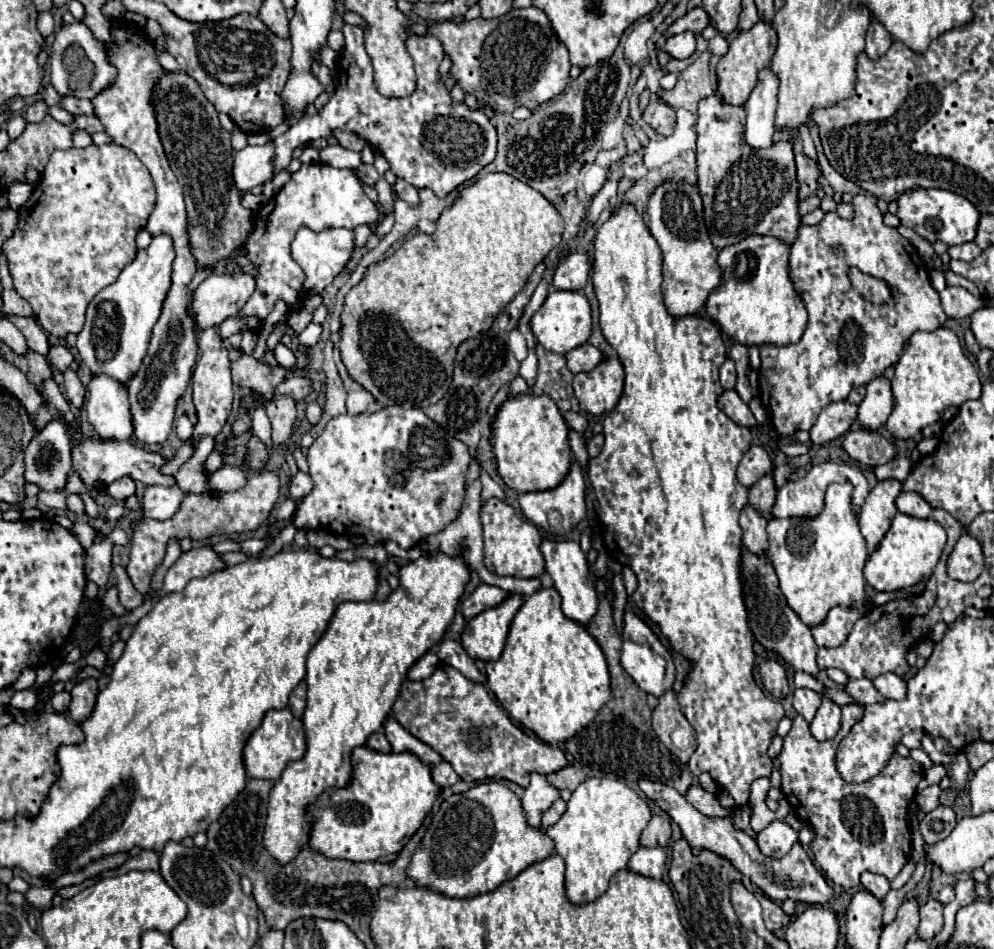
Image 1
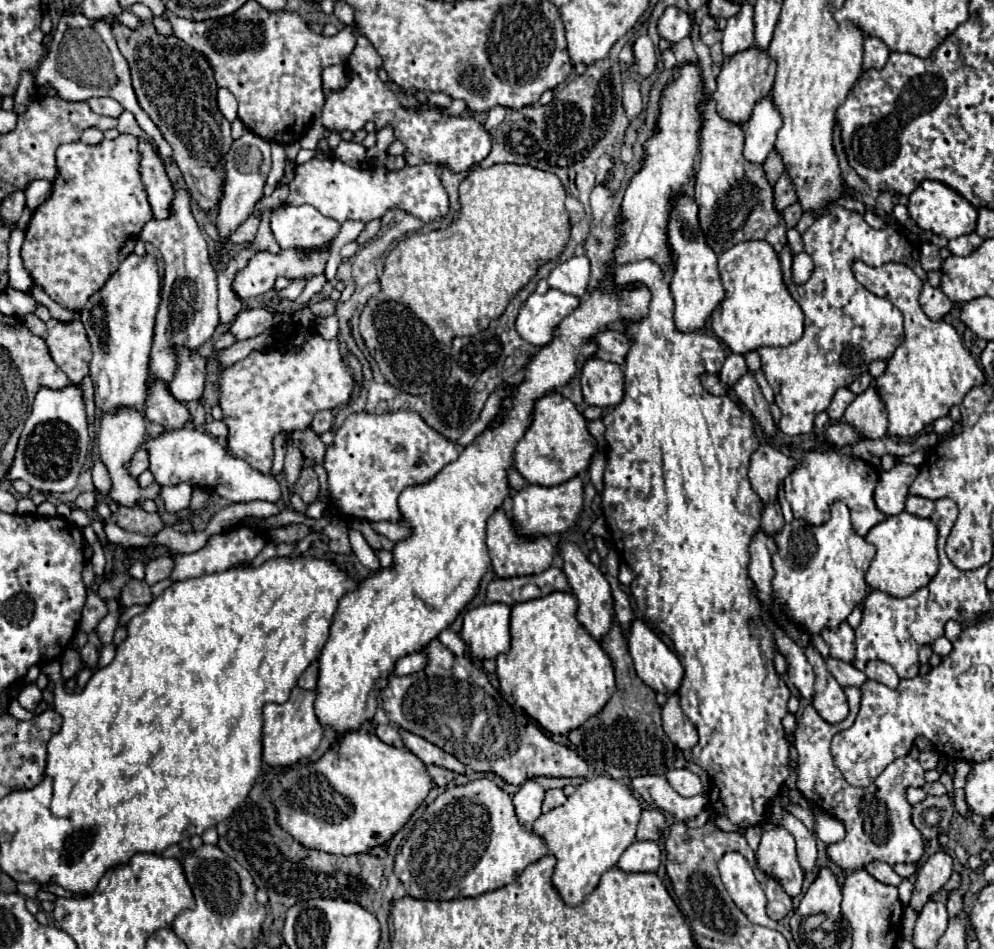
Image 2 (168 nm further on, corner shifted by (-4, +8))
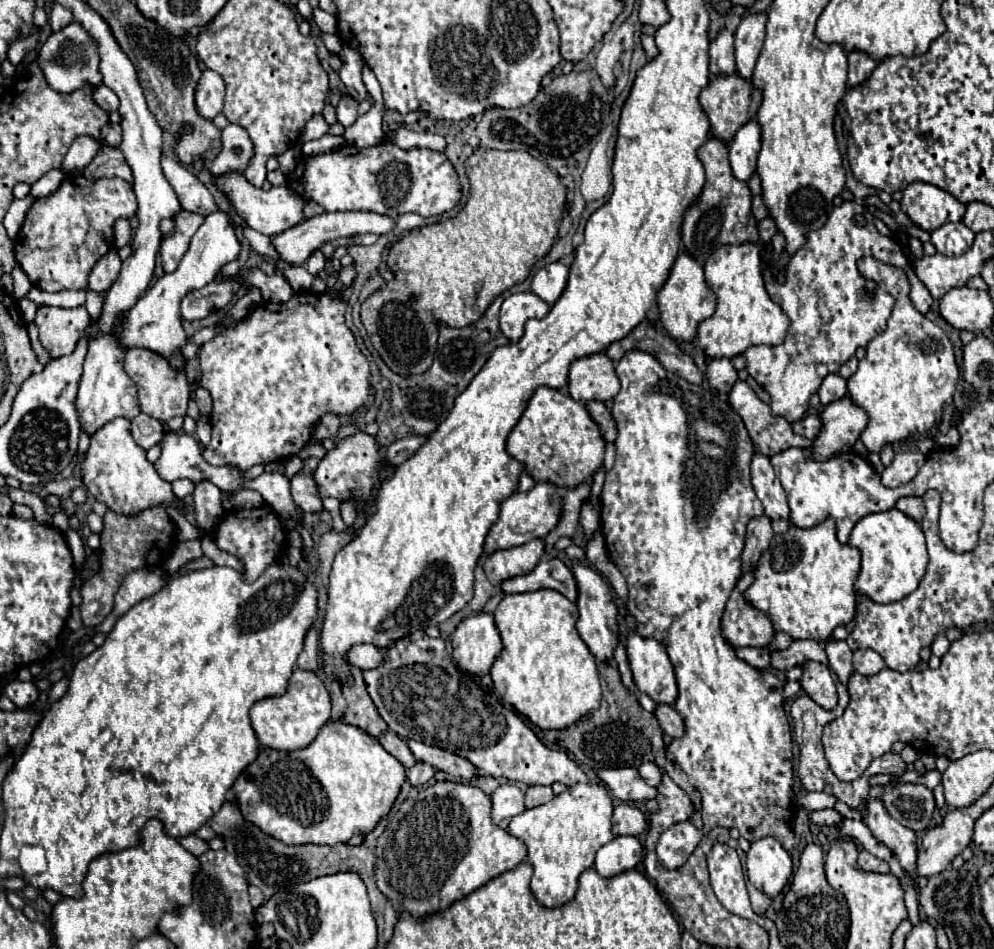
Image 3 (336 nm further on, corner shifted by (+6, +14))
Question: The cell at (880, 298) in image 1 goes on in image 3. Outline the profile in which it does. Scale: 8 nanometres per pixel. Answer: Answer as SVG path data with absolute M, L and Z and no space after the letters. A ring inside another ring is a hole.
M862 258L858 270L864 278L880 282L882 288L896 298L886 332L878 334L866 346L866 356L848 378L850 400L868 414L868 426L862 430L860 440L868 452L880 452L882 446L924 434L940 422L944 406L952 402L960 380L960 368L946 332L912 306L908 298L910 286L902 270L874 258Z

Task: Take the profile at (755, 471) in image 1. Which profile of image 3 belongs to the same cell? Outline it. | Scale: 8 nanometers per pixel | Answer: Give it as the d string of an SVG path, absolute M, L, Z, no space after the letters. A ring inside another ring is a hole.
M756 452L750 468L752 468L752 486L764 504L764 514L770 520L790 520L786 492L782 490L782 484L776 480L776 474L770 466L770 458Z

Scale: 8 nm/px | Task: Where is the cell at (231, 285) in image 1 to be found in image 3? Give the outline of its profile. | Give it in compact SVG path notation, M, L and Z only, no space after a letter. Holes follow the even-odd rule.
M350 210L350 212L324 212L320 216L308 218L304 222L300 222L298 226L278 234L272 244L274 248L278 248L280 260L288 262L288 264L302 264L308 260L308 256L322 248L326 242L342 238L342 236L356 236L356 234L364 234L364 232L372 232L372 234L386 234L394 228L396 220L384 214L376 214L376 212L360 212L360 210Z

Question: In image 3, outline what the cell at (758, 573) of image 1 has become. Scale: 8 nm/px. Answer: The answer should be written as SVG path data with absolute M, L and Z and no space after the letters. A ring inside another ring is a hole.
M806 662L802 680L800 680L804 692L822 708L832 710L838 702L836 696L836 682L828 668L828 664L822 662Z

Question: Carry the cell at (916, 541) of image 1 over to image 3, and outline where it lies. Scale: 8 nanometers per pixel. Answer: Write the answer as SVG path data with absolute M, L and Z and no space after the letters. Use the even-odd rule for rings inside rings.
M896 508L862 518L854 526L848 544L858 548L862 554L862 570L856 580L856 592L878 604L890 604L914 592L928 566L928 552L920 526Z

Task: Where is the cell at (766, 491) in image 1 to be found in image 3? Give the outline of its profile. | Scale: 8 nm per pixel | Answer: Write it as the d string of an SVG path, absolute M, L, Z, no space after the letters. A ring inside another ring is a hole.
M766 516L754 518L748 524L748 532L746 532L746 544L744 544L744 552L742 552L742 574L746 574L746 570L752 570L762 552L766 552L766 546L770 544L774 532L772 532L772 524Z

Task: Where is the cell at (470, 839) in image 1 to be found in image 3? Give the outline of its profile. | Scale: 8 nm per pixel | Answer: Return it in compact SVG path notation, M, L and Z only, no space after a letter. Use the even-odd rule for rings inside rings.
M436 782L434 786L420 790L414 798L410 796L402 802L400 810L376 842L374 866L378 890L392 902L396 914L408 912L416 922L424 922L424 916L446 910L450 904L462 900L498 874L512 870L526 858L524 842L498 828L490 818L490 810L492 802L488 794L476 786L458 782Z

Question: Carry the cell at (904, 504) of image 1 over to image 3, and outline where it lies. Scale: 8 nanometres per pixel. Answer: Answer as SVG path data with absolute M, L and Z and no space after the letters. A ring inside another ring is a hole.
M912 496L910 498L900 498L896 508L900 512L904 512L906 516L910 516L912 520L916 520L916 522L920 522L922 516L924 516L924 502L922 502L922 498L912 498Z

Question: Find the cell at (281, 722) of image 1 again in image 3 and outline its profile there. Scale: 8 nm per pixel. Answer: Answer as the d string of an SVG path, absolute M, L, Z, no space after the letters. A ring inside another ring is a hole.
M294 670L288 680L288 688L282 696L264 698L256 702L250 710L250 720L256 730L256 736L264 748L292 752L298 748L306 748L318 734L318 730L330 720L330 696L324 682L316 676L316 672Z

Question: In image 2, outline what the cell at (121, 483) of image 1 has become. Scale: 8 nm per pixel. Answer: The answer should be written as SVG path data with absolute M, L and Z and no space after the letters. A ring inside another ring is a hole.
M138 450L128 464L128 472L132 478L138 478L146 468L148 468L148 454L144 450Z

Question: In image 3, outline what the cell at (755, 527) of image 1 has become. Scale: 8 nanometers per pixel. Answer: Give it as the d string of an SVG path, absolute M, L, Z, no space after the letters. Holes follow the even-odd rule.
M750 570L738 580L726 604L726 612L722 616L722 638L726 638L726 642L730 642L730 646L734 648L742 646L764 648L774 636L770 618L742 598L752 580L754 580L754 570Z

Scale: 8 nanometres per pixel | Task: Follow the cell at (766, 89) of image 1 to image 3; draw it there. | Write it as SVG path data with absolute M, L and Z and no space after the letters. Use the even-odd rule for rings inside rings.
M750 120L736 132L734 140L728 144L732 174L742 182L748 182L750 176L756 172L760 136L762 136L760 124L756 120Z

